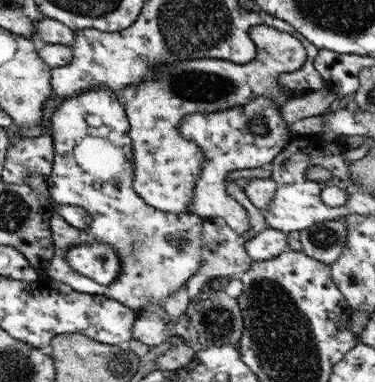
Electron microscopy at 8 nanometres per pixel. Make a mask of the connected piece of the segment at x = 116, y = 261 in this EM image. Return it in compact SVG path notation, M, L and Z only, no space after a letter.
M104 242L74 244L66 261L93 283L112 285L121 276L123 260L113 245Z

